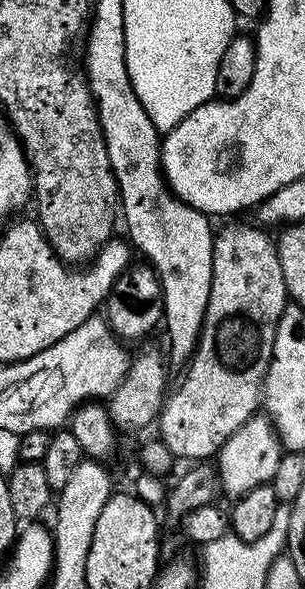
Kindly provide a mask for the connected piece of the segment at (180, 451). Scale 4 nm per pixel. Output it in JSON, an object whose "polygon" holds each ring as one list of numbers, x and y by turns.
{"polygon":[[254,222,230,224,227,228,217,229,212,254,212,290,202,333,193,358,181,373,182,381,175,388,173,385,172,391,162,401,162,411,156,421,156,428,162,431,160,439,174,458,183,456,190,460,186,462,202,462,213,457,224,442,228,442,228,438,259,411,262,383,272,358,272,346,276,342,276,326,288,303,278,246,275,237,266,232,269,231,265,227]]}

